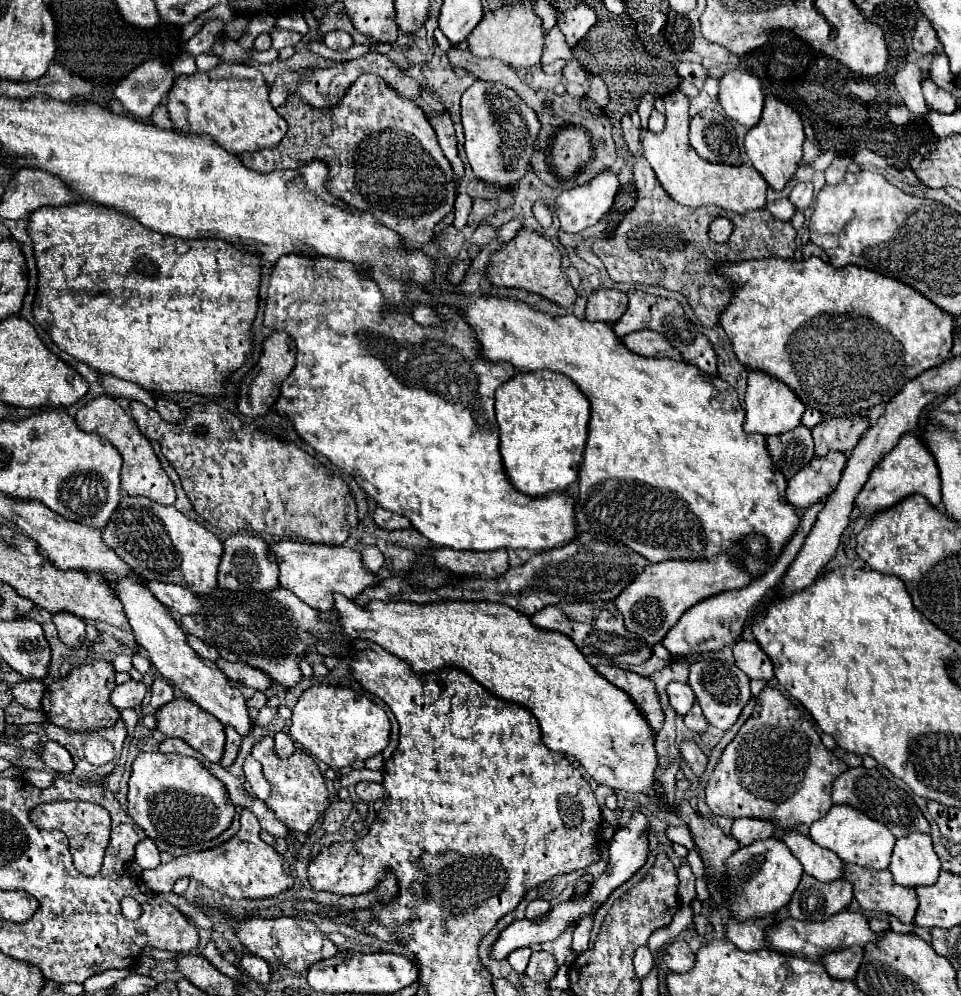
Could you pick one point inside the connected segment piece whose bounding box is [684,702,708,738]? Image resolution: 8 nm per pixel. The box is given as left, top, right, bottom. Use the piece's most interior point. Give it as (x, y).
(695, 722)

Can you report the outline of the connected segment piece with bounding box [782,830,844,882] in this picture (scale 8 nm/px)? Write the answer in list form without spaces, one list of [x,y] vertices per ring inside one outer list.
[[[788,830],[782,840],[790,848],[790,852],[802,862],[808,876],[814,876],[820,882],[838,880],[844,876],[844,862],[834,852],[814,844],[808,836],[796,830]]]

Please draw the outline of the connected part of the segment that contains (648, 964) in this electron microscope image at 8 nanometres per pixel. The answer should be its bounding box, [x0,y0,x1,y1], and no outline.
[633,946,654,980]

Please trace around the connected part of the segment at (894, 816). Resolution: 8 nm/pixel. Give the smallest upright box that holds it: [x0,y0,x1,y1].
[832,768,930,838]

